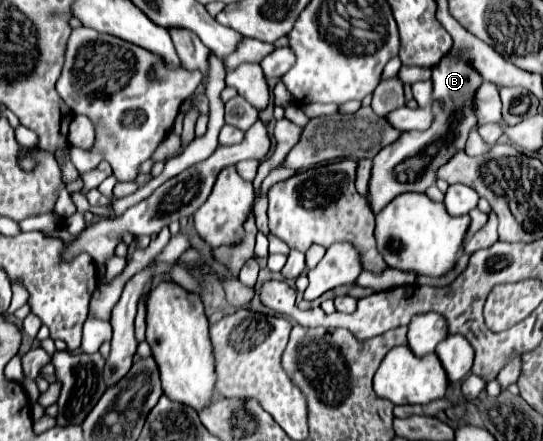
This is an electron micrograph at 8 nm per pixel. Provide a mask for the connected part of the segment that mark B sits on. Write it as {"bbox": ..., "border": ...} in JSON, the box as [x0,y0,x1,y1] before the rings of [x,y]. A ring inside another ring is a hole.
{"bbox":[369,53,483,213],"border":[[[447,53],[433,69],[433,95],[427,107],[433,111],[433,123],[425,131],[405,131],[401,137],[383,147],[373,157],[373,171],[371,171],[371,197],[369,203],[379,213],[385,205],[389,205],[395,197],[401,193],[425,193],[437,179],[439,167],[449,163],[459,151],[465,149],[469,131],[477,125],[477,113],[475,113],[475,93],[483,83],[483,77],[473,69],[473,65],[467,59],[461,59],[453,53]],[[417,159],[419,169],[417,171],[395,171],[397,165]]]}

